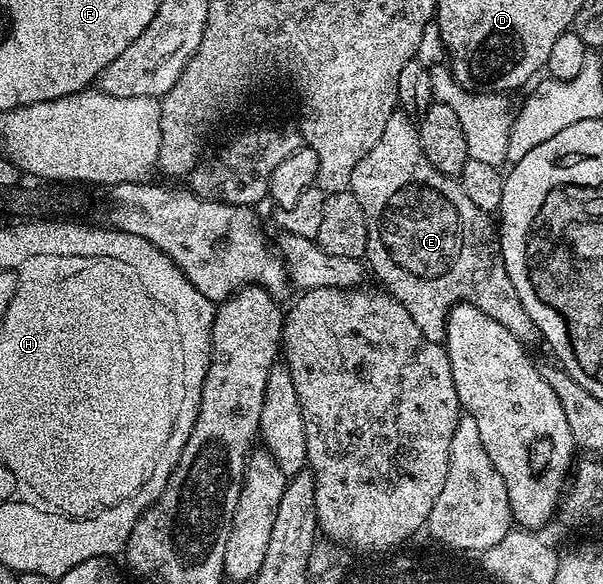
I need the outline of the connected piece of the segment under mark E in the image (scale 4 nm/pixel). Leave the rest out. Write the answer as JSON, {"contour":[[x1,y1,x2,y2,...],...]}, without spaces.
{"contour":[[396,111,390,116,388,123,384,123,380,139,376,139,376,143,363,155,360,163,356,163,356,171,352,171,352,183,349,192,354,193,360,207,364,207,364,219,368,223,368,243,366,244,365,260,368,262,369,272,373,276,375,273,382,280,381,288,389,293,391,297,395,297,404,307,404,311,408,311,408,315,412,315,416,327,420,327,420,331,424,331,424,335,429,341,445,342,446,316,449,315,452,306,459,303,475,305,480,311,484,311,484,315,496,319,504,328,512,331,512,335,516,335,519,341,523,343,530,343,533,337,537,338,539,336,534,320,530,318,528,311,524,311,524,303,520,303,520,295,516,291,516,287,512,287,512,279,508,279,508,271,504,267,504,259,502,258,500,237,496,232,495,222,494,225,490,222,493,221,491,214,480,211,480,207,476,207,476,203,472,203,472,199,468,199,468,195,464,195,461,180,436,171,436,167,432,167,432,163,428,163,428,155,424,155,424,147,420,143,415,118,401,111]]}

